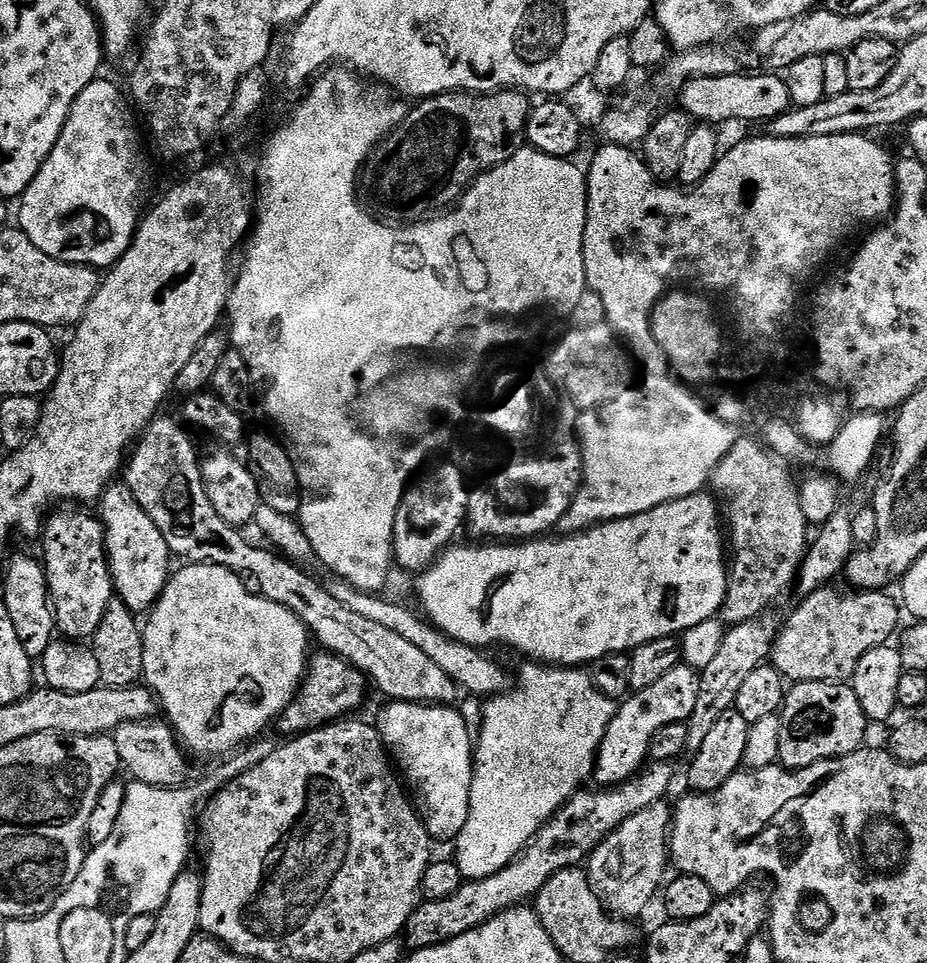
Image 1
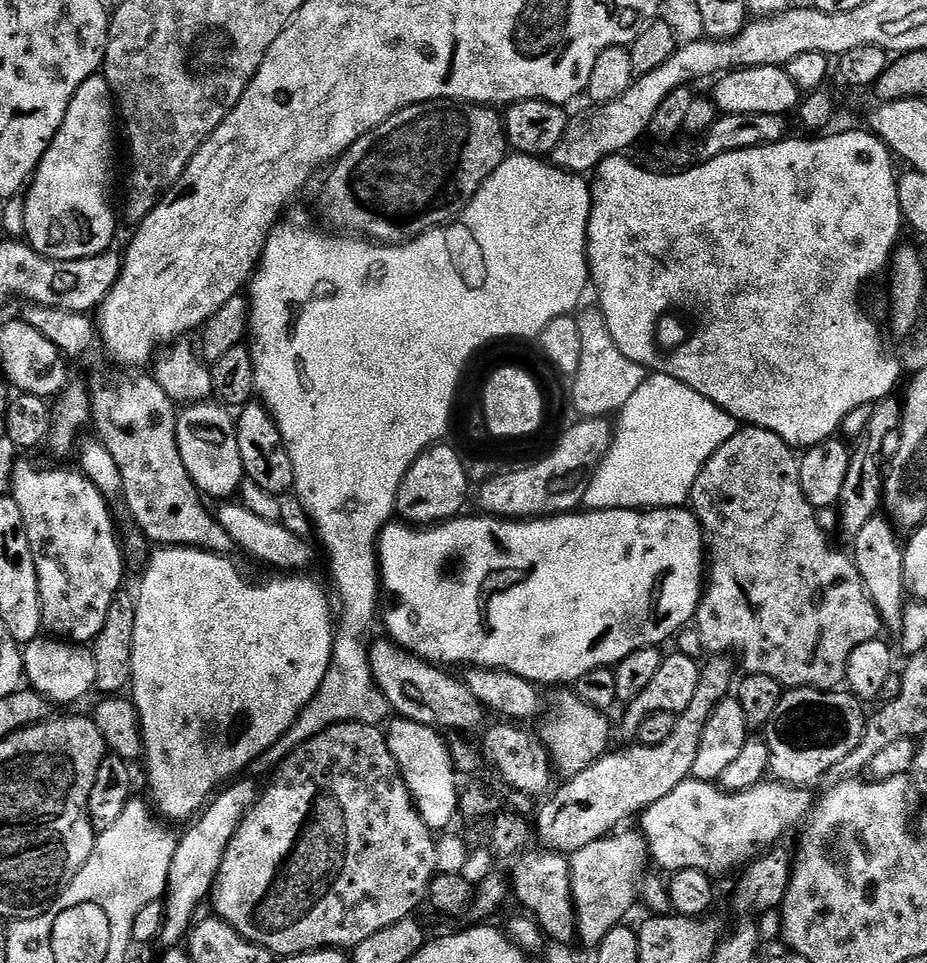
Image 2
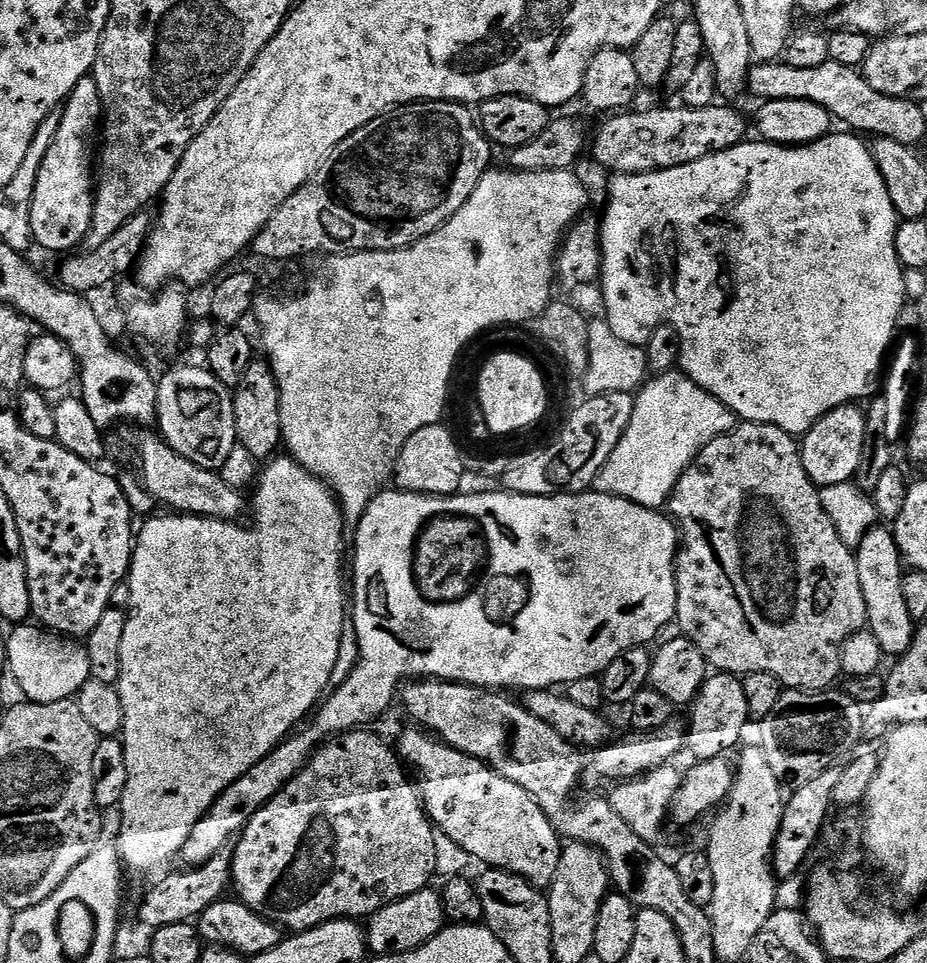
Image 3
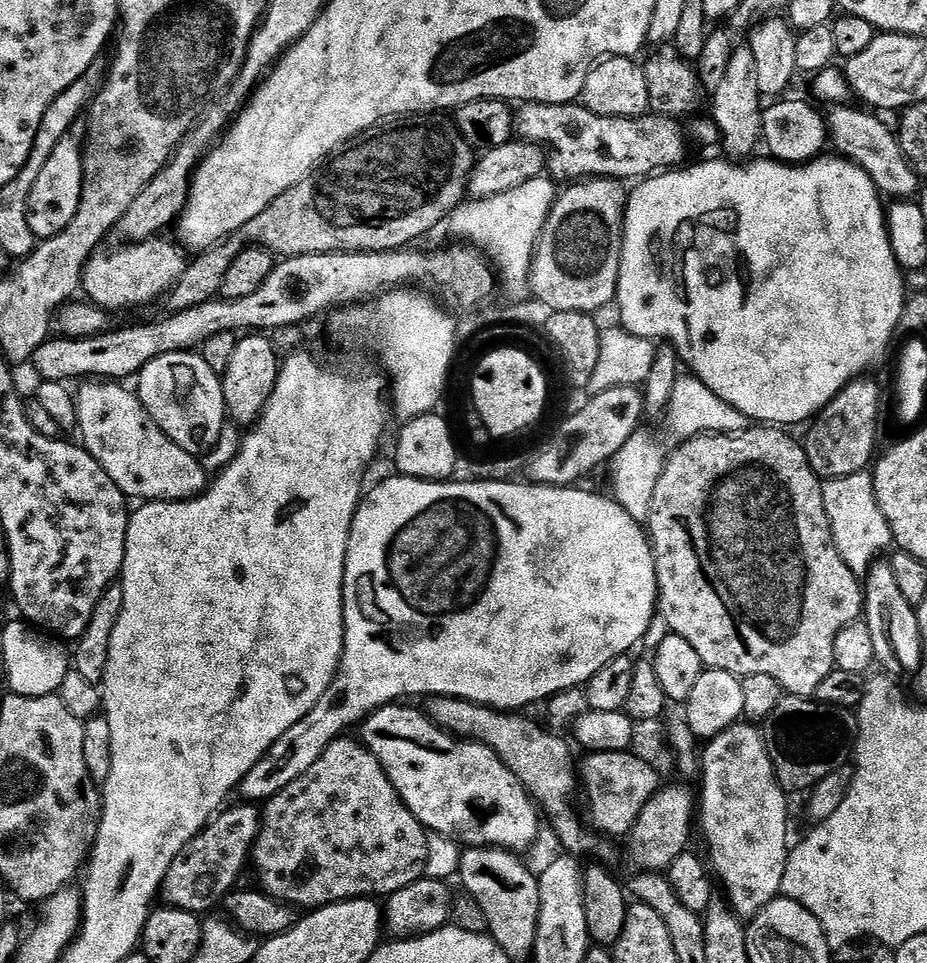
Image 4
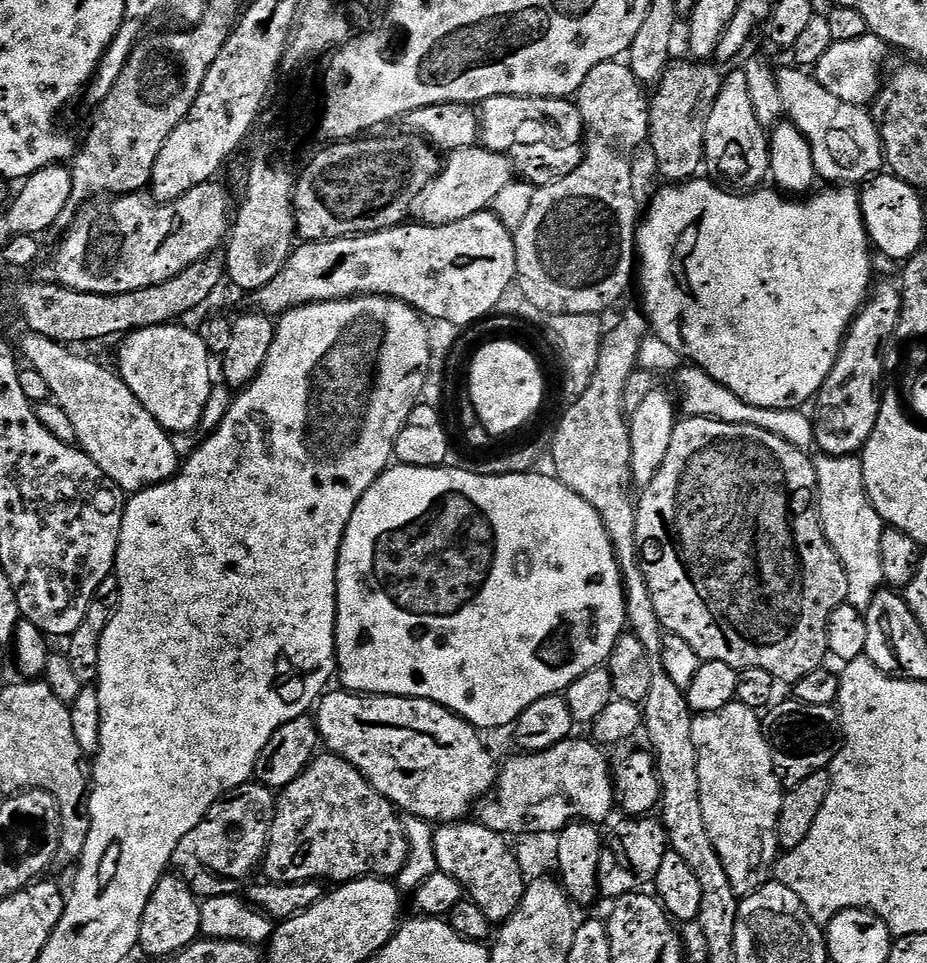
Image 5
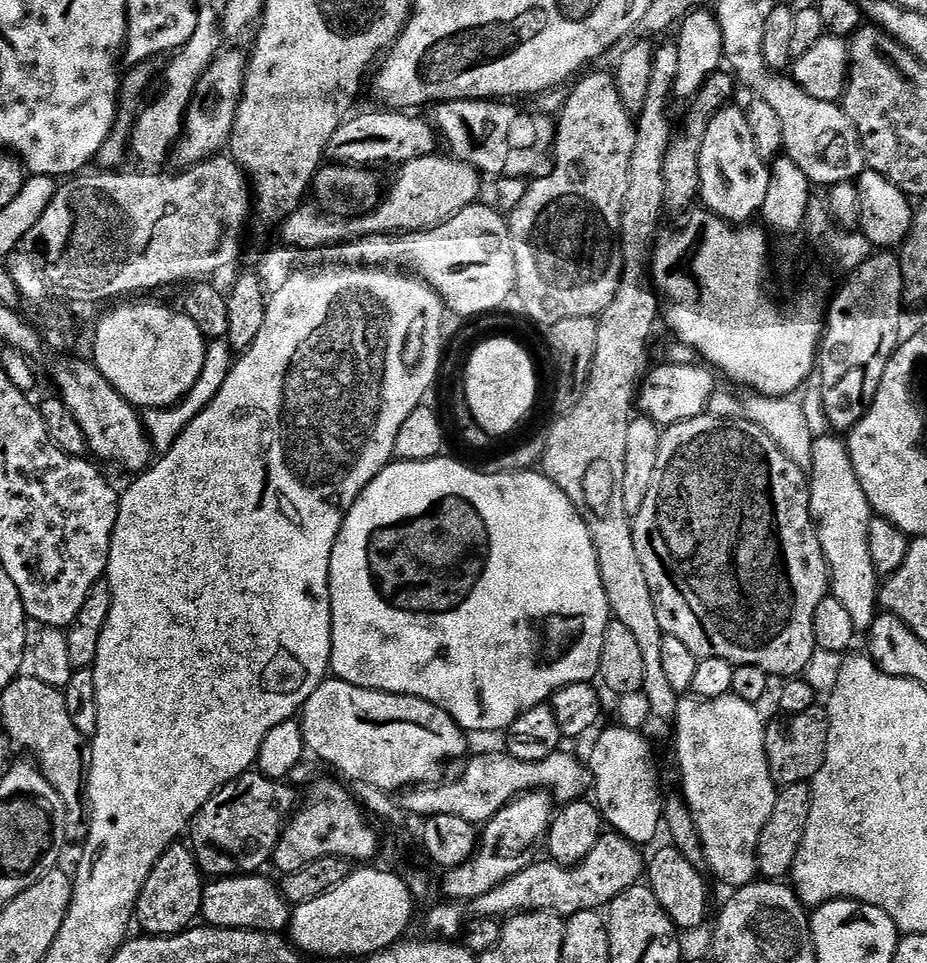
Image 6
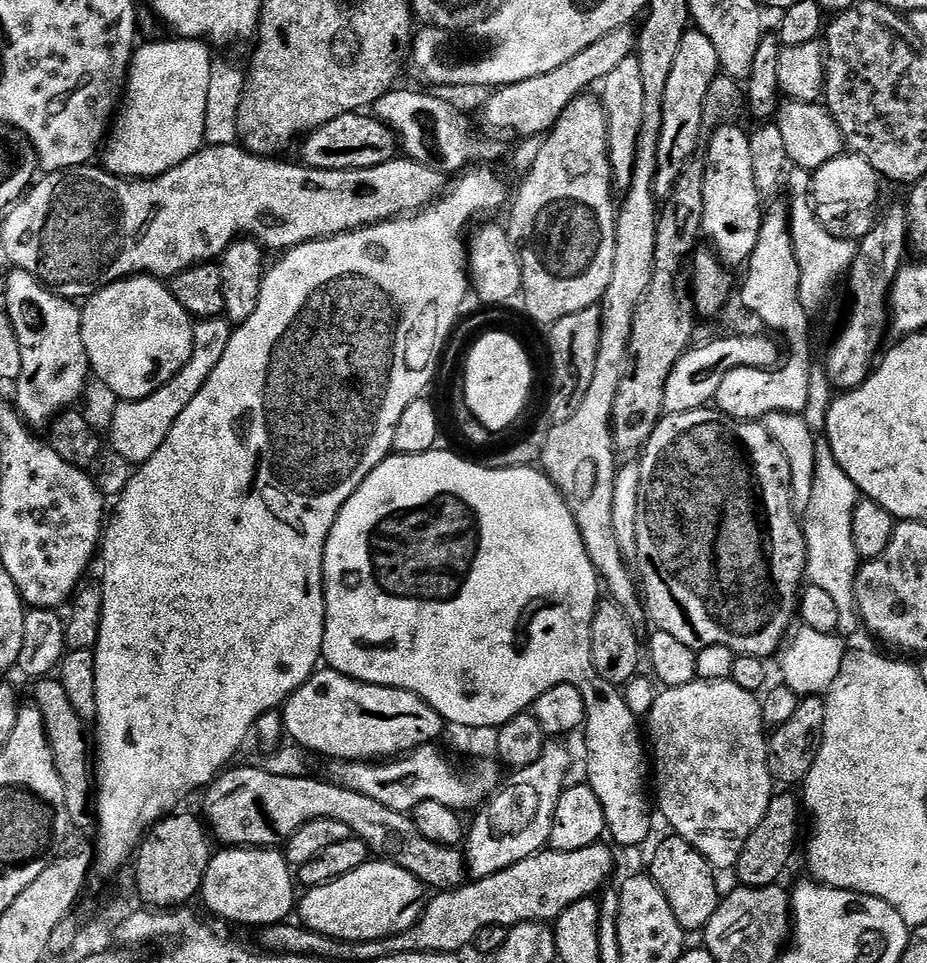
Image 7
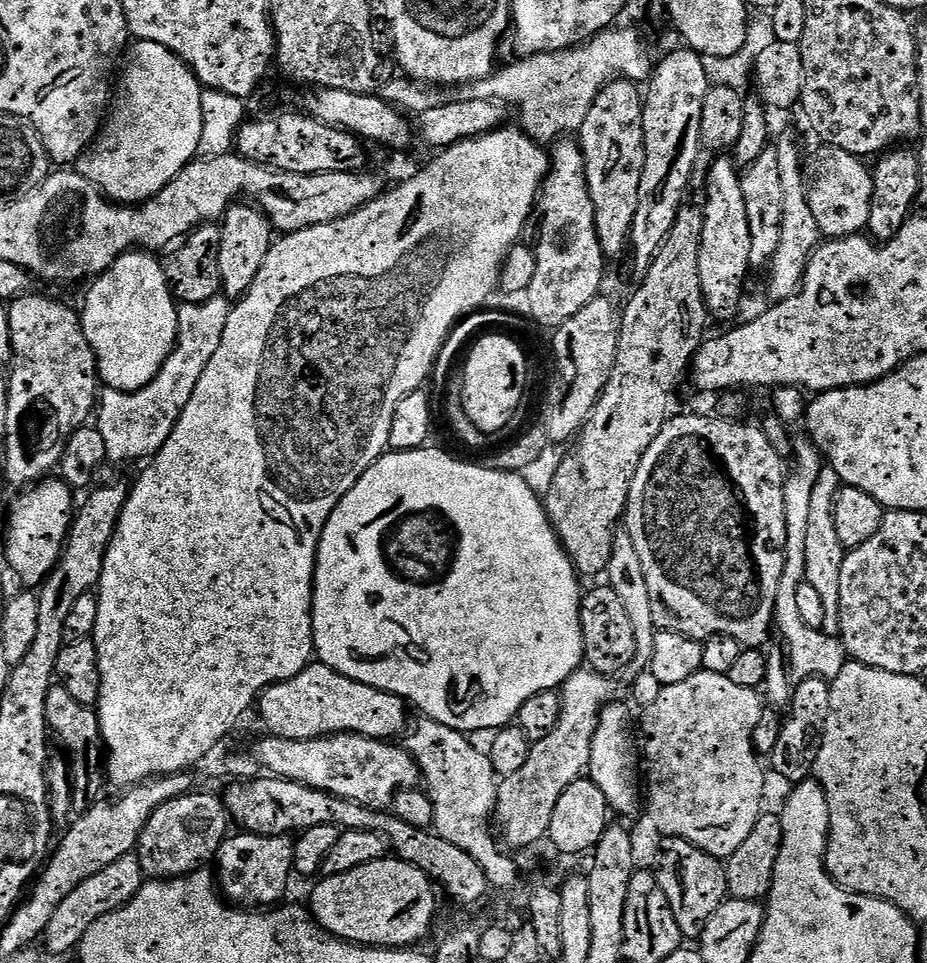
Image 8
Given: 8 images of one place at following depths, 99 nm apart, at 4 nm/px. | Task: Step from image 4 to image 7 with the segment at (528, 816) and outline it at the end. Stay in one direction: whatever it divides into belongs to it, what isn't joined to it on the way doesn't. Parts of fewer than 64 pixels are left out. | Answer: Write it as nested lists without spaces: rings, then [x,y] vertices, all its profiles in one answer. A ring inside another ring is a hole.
[[[331,670],[313,672],[312,677],[284,701],[283,712],[282,723],[287,739],[305,753],[317,752],[320,756],[329,756],[329,761],[332,762],[337,760],[380,762],[385,758],[415,752],[417,748],[439,741],[446,725],[443,718],[425,700],[412,692],[377,684],[362,684],[359,680]]]

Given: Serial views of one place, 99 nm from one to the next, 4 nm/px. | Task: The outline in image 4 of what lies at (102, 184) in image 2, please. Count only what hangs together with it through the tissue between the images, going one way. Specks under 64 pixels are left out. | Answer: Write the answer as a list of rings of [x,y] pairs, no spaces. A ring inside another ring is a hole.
[[[69,134],[61,138],[58,146],[46,158],[46,164],[38,174],[28,199],[28,221],[30,230],[37,238],[57,236],[78,214],[78,206],[82,198],[84,185],[84,154],[81,137]]]

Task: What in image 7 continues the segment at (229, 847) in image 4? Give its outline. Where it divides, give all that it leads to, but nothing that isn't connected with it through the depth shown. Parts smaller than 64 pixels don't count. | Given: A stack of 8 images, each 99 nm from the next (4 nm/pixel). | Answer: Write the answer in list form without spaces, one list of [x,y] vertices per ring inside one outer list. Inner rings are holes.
[[[232,766],[221,772],[203,793],[203,796],[205,795],[203,819],[211,835],[221,840],[219,842],[221,845],[230,848],[276,848],[283,845],[298,829],[312,820],[333,820],[342,822],[342,826],[346,826],[355,839],[366,842],[369,853],[373,857],[389,864],[396,864],[402,870],[414,874],[414,878],[420,881],[425,889],[451,892],[453,888],[459,888],[465,883],[466,861],[463,851],[456,846],[430,842],[430,838],[426,838],[426,834],[418,830],[411,815],[390,810],[390,806],[382,806],[382,802],[374,802],[374,798],[366,798],[366,794],[358,794],[327,779],[324,781],[310,780],[311,778],[306,776],[279,777],[249,766],[236,767]]]

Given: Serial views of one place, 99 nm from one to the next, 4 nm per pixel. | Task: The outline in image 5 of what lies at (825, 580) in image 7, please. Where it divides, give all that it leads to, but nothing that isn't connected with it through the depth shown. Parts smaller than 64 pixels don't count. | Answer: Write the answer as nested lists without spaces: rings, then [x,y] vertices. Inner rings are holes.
[[[819,455],[814,461],[817,486],[817,512],[832,548],[847,572],[847,603],[866,612],[885,579],[881,562],[881,538],[886,526],[865,492],[859,457]]]

